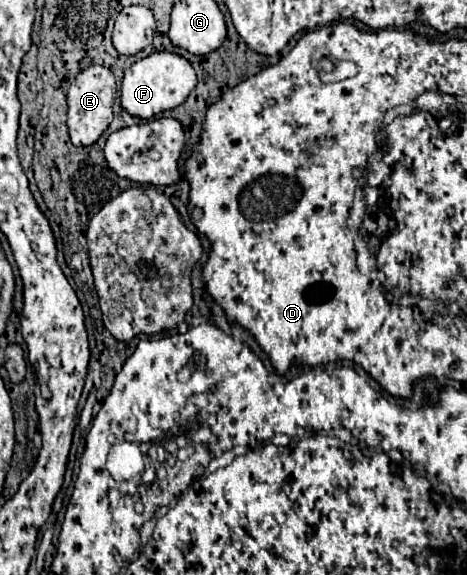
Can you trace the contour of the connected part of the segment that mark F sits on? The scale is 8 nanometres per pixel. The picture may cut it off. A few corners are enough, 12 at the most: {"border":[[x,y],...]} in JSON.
{"border":[[150,53],[124,71],[122,107],[150,119],[198,83],[190,61]]}

